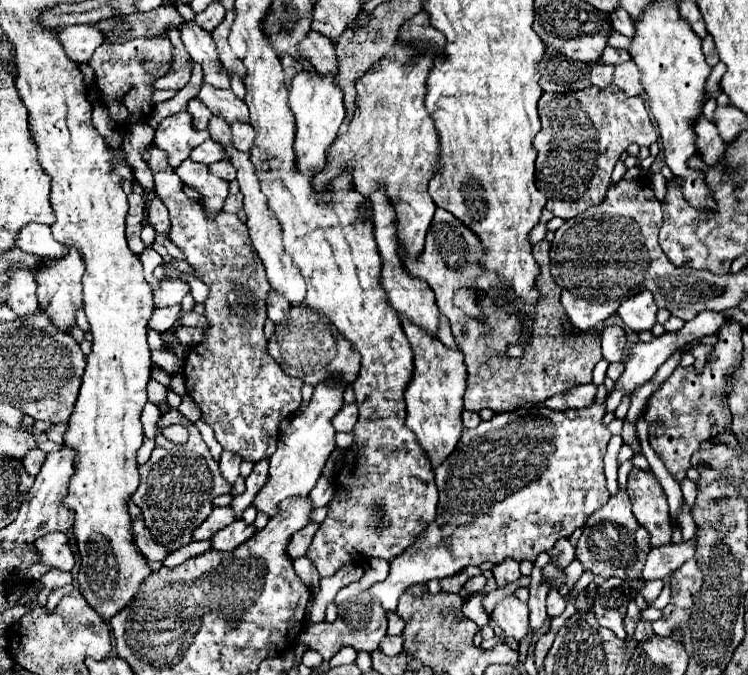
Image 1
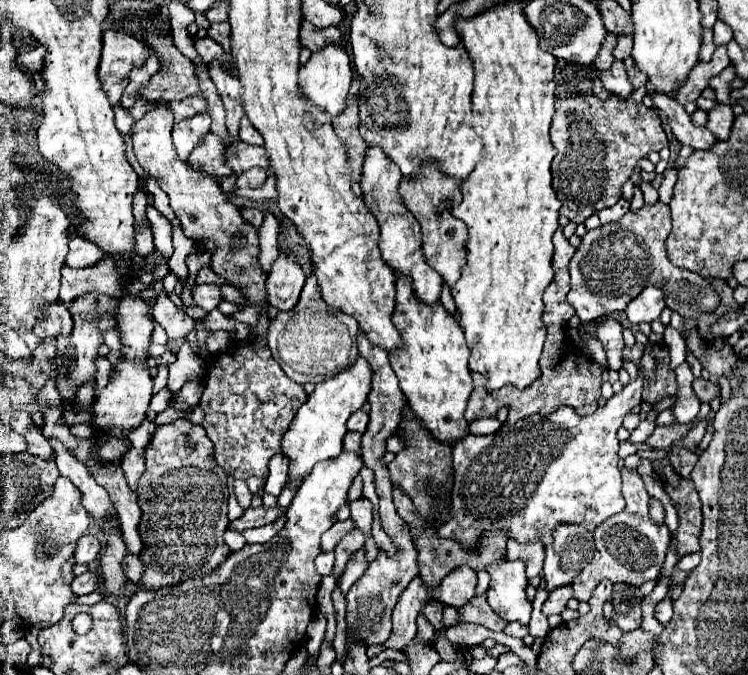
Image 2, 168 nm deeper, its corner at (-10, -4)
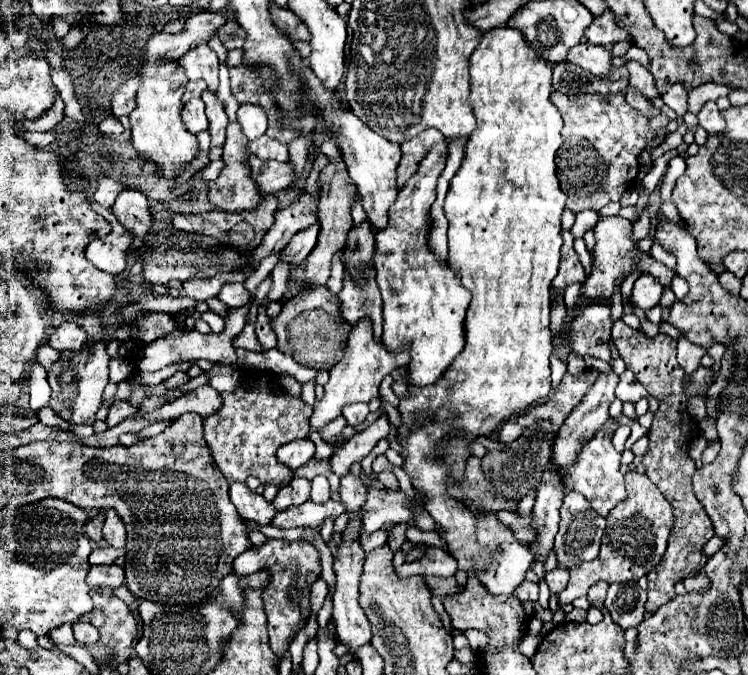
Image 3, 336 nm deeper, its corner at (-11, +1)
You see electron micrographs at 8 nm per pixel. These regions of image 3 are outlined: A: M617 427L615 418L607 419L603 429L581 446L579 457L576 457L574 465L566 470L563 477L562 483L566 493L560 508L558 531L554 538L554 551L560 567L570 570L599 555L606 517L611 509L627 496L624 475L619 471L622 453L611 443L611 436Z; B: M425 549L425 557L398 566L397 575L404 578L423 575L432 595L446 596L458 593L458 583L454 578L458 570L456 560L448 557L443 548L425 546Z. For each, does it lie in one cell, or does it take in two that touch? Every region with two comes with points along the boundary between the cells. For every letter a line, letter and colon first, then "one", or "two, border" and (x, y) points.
A: two, border (566, 491), (578, 491), (598, 513), (605, 517)
B: two, border (424, 576), (430, 574), (453, 577)

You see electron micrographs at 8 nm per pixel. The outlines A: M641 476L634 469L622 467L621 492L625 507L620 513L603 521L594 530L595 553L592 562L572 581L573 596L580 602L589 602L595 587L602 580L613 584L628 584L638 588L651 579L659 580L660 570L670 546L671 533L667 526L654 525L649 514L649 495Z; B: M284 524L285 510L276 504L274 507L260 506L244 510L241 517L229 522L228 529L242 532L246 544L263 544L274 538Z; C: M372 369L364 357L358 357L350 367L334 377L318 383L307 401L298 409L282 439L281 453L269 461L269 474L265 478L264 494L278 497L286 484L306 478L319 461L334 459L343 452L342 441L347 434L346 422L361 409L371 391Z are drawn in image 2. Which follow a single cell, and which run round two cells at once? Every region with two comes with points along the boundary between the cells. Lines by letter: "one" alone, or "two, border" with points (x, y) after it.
A: one
B: two, border (284, 516), (279, 516), (265, 525), (247, 528), (242, 532)
C: two, border (281, 451), (288, 462), (287, 482)

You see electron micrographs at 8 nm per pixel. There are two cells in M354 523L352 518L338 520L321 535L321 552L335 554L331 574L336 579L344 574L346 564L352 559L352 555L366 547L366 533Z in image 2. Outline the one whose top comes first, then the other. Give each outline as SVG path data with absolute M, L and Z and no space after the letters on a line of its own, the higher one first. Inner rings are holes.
M351 519L345 521L338 520L331 525L330 529L327 529L326 532L321 535L320 548L321 552L331 553L334 551L334 548L338 542L355 529L355 522Z
M355 526L355 529L349 531L334 548L333 553L335 554L335 560L331 571L332 577L335 577L336 579L341 577L346 570L346 564L352 559L352 555L365 549L365 547L366 533Z

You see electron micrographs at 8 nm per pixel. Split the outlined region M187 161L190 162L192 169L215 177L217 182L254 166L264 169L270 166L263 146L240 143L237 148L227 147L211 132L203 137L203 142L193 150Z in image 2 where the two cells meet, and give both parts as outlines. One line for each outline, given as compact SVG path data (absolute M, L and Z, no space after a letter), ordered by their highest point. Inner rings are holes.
M209 132L187 161L190 162L192 169L209 174L219 182L220 179L233 175L233 171L224 162L226 148L228 147L221 139Z
M240 143L237 148L234 146L226 148L224 162L233 171L233 174L246 171L254 166L264 169L268 169L270 166L263 146L252 146L247 143Z

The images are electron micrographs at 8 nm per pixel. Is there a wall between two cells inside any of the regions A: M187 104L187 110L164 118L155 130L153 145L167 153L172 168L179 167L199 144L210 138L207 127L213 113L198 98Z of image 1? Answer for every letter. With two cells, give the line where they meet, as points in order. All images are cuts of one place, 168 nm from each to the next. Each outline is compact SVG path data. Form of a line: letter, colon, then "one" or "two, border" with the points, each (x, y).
A: two, border (187, 110), (191, 116), (192, 124), (197, 129), (206, 129)

